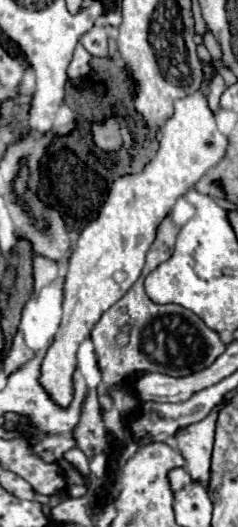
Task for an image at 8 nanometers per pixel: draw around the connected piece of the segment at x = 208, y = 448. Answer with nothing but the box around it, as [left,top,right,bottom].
[176,405,222,487]

